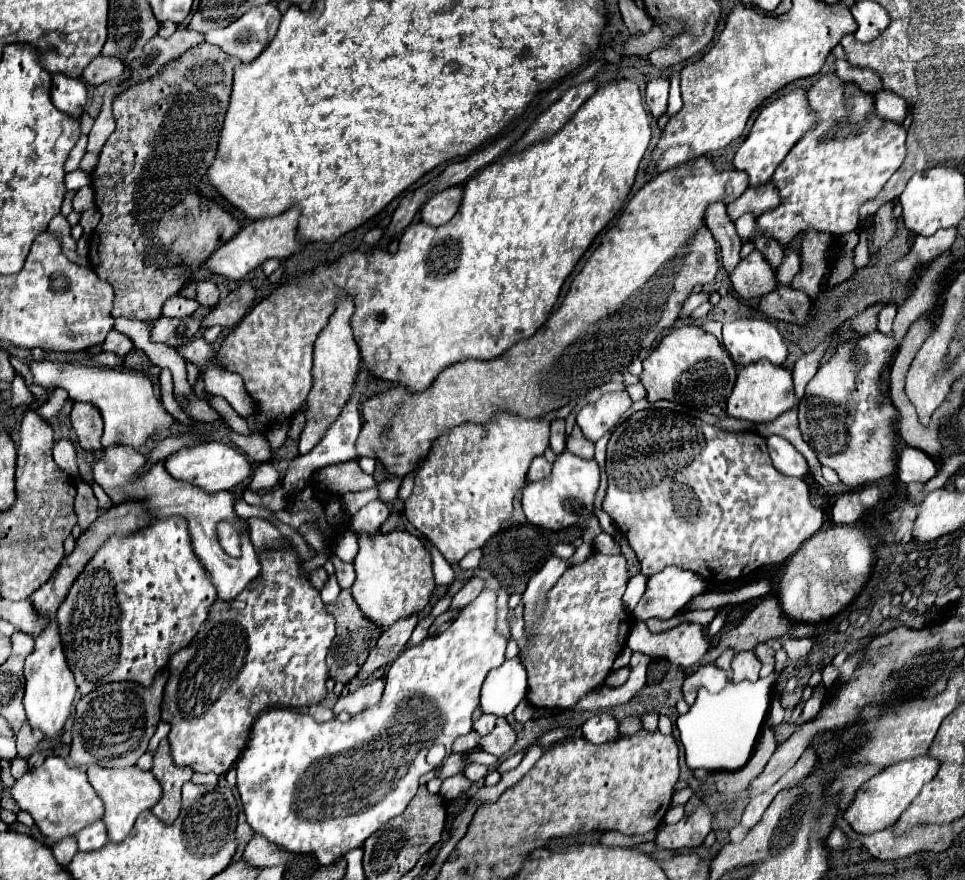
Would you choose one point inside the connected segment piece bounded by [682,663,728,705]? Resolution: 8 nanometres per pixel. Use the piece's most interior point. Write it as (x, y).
(709, 676)

